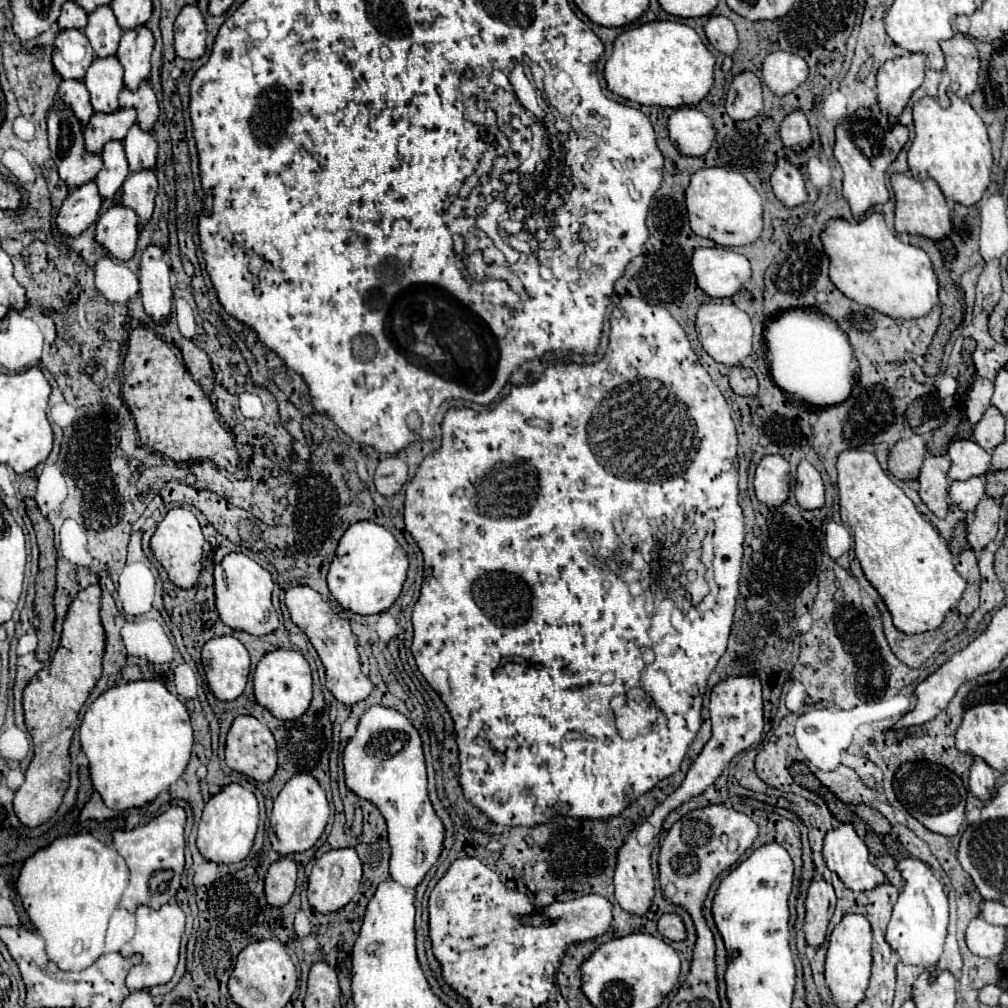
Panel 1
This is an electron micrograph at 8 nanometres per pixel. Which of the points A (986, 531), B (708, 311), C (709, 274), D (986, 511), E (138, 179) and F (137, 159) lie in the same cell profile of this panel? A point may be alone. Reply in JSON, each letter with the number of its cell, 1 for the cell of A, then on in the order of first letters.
{"A":1,"B":2,"C":3,"D":1,"E":4,"F":5}

